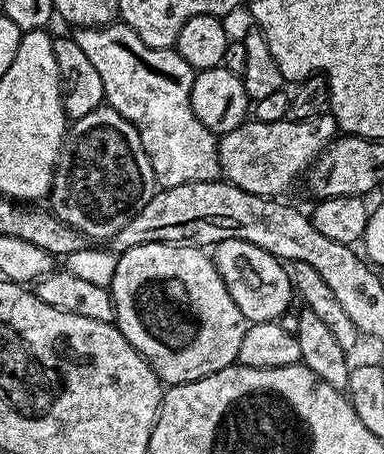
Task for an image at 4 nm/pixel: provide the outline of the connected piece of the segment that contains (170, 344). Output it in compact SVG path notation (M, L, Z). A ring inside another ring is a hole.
M146 243L137 245L133 249L122 252L117 261L117 273L113 273L113 281L110 288L111 299L115 302L114 324L119 332L149 361L149 365L157 373L157 377L162 379L164 384L174 385L176 383L188 383L197 381L201 377L209 377L221 369L232 366L239 358L241 349L241 337L245 337L245 329L249 320L237 309L233 297L229 297L229 289L225 289L225 281L221 281L221 273L215 268L214 258L202 247L188 247L177 243Z

